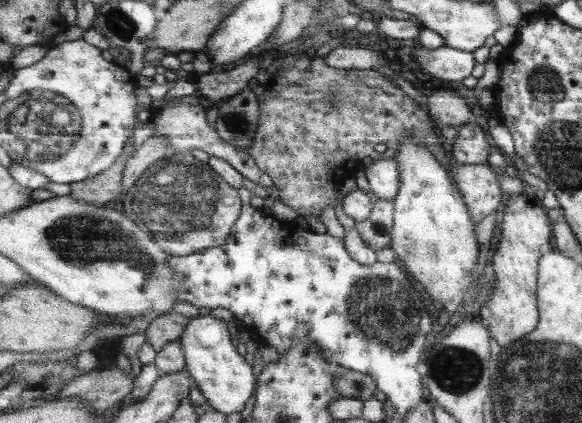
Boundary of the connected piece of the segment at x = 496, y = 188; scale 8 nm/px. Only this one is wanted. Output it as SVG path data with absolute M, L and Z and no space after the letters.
M464 164L452 167L452 177L456 179L476 225L503 204L504 193L500 190L498 175L490 166Z

